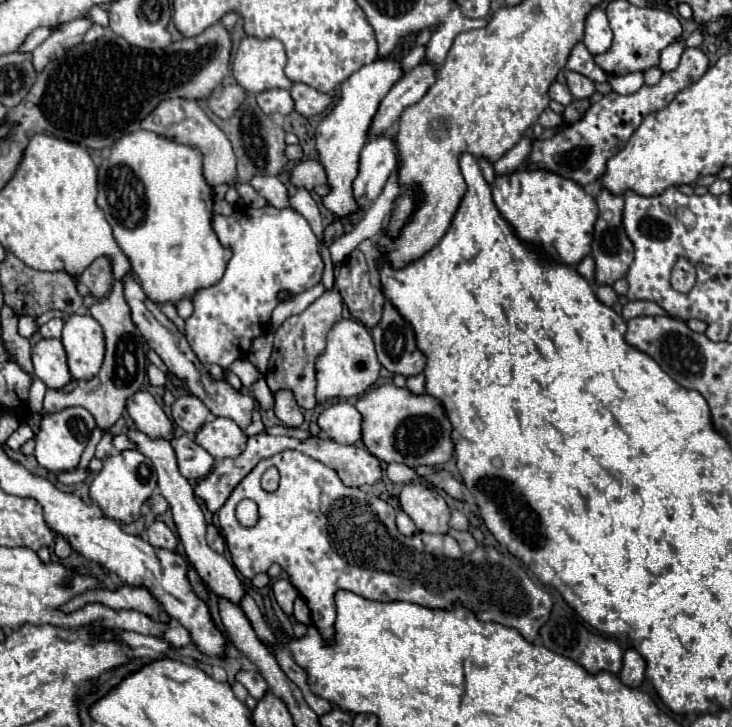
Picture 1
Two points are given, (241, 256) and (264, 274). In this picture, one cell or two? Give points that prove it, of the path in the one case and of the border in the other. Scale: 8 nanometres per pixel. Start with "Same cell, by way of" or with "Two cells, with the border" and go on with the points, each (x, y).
Same cell, by way of (264, 273)

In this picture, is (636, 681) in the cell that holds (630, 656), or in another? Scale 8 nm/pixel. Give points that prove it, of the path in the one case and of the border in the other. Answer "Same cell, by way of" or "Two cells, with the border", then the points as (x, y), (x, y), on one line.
Same cell, by way of (639, 670)

